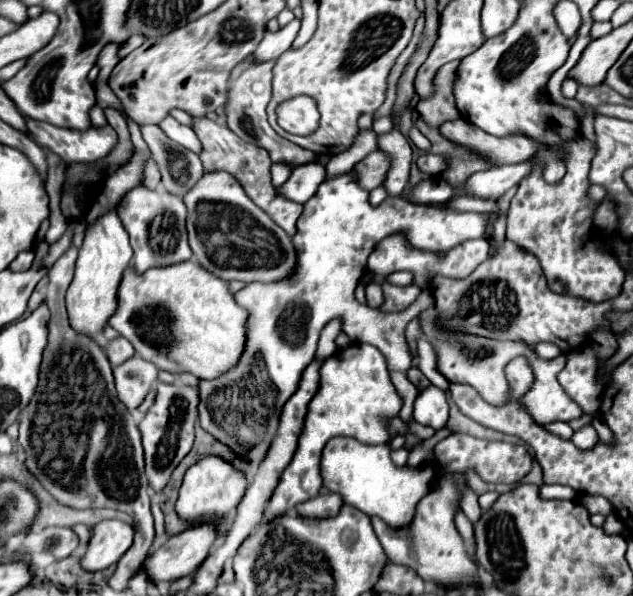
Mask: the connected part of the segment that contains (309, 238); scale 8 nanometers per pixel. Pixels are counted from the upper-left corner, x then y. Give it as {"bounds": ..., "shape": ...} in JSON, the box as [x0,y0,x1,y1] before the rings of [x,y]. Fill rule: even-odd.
{"bounds":[198,173,500,465],"shape":[[[350,173],[324,181],[314,197],[306,201],[298,219],[298,231],[292,237],[296,249],[296,267],[292,275],[274,283],[248,283],[234,293],[236,303],[248,311],[244,353],[224,375],[198,381],[200,427],[230,447],[240,459],[260,465],[278,433],[284,403],[294,395],[302,371],[314,359],[320,331],[334,317],[342,317],[342,327],[352,341],[366,341],[382,351],[392,383],[404,399],[400,417],[404,421],[412,419],[412,405],[418,389],[406,377],[406,371],[412,367],[412,355],[404,331],[414,317],[434,305],[432,293],[422,291],[412,305],[398,313],[384,313],[360,305],[354,299],[354,289],[364,275],[366,259],[376,243],[390,233],[404,233],[418,249],[446,251],[462,241],[486,237],[486,229],[494,225],[498,217],[500,213],[458,213],[438,205],[410,205],[402,197],[388,197],[378,207],[372,207],[368,203],[368,191],[358,187]],[[286,313],[294,313],[294,329],[288,339],[280,333],[280,321]]]}

